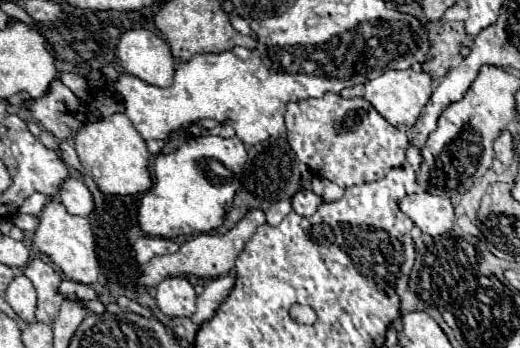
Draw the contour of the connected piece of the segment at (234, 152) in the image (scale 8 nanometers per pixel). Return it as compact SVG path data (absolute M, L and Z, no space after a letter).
M215 135L187 139L175 153L157 155L155 185L143 195L139 207L139 225L151 237L201 235L223 225L227 211L243 177L247 151L243 143Z

